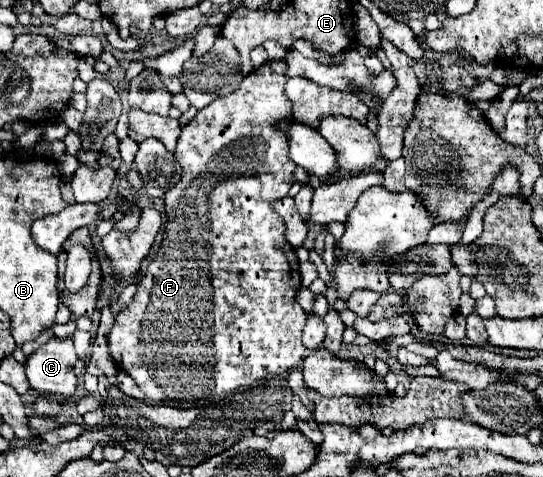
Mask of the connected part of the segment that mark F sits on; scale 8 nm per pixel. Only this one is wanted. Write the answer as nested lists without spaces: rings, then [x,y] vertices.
[[[284,60],[266,62],[264,66],[250,72],[242,80],[238,92],[232,92],[230,96],[220,96],[218,100],[214,100],[212,104],[202,108],[196,114],[196,118],[188,126],[182,128],[182,134],[178,138],[178,146],[174,150],[174,156],[176,156],[178,164],[182,166],[182,178],[164,196],[166,198],[164,240],[162,240],[158,252],[154,254],[152,262],[148,264],[146,276],[140,280],[132,302],[128,304],[128,308],[124,312],[120,312],[120,316],[114,322],[112,332],[108,336],[110,356],[114,358],[116,366],[122,368],[138,384],[138,388],[146,394],[146,400],[156,400],[156,402],[208,400],[208,398],[214,398],[220,394],[234,392],[238,388],[246,388],[256,380],[288,372],[288,370],[300,366],[300,362],[306,358],[306,348],[302,344],[302,328],[306,324],[306,312],[302,310],[302,306],[296,306],[296,292],[302,286],[300,274],[298,274],[298,258],[296,258],[294,248],[288,244],[288,240],[284,236],[284,232],[286,232],[284,220],[270,206],[274,200],[282,200],[288,196],[288,190],[294,184],[294,170],[296,170],[296,164],[288,158],[286,136],[282,136],[282,132],[278,132],[278,128],[274,128],[274,124],[278,120],[290,118],[290,100],[286,100],[286,94],[284,94],[284,84],[286,84],[284,70],[286,70]]]

